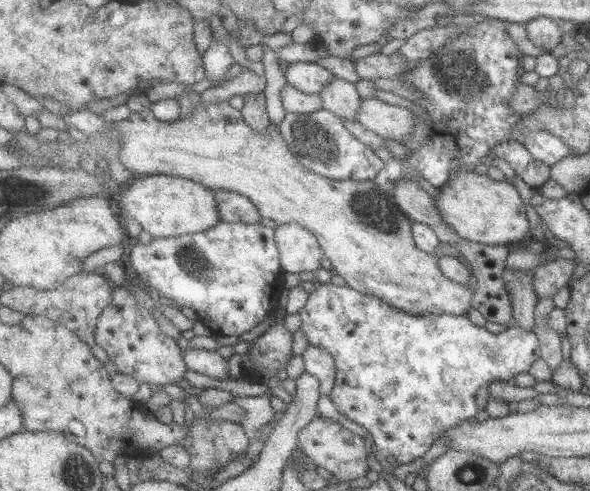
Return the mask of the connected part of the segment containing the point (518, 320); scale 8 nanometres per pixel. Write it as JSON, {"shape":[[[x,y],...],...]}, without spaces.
{"shape":[[[504,269],[502,280],[509,288],[512,305],[513,324],[523,331],[532,331],[535,316],[534,306],[538,299],[533,294],[531,279],[533,272]]]}

